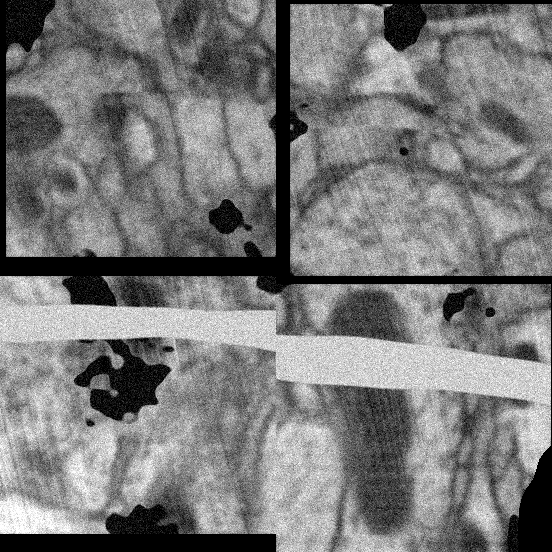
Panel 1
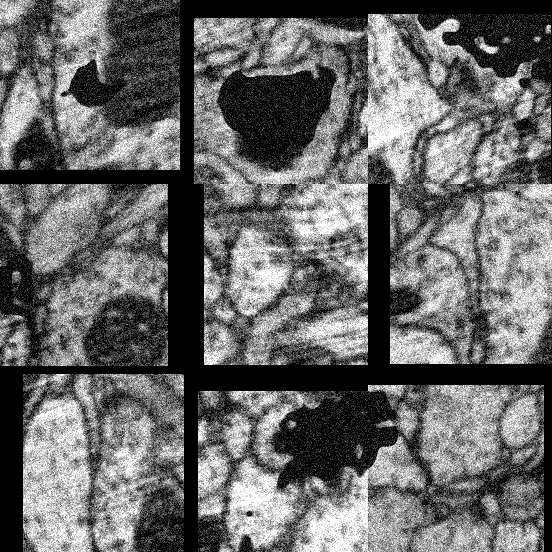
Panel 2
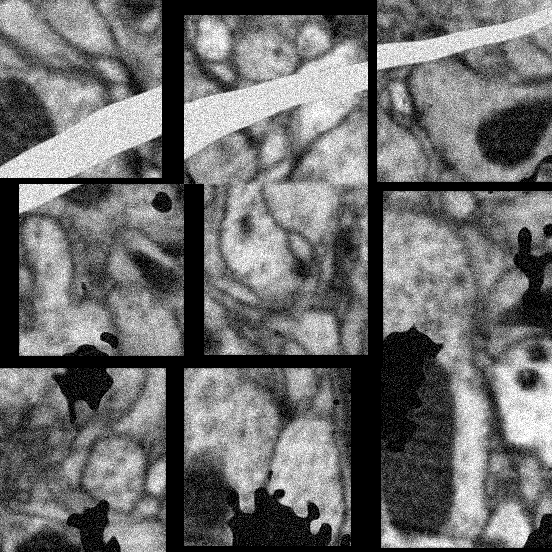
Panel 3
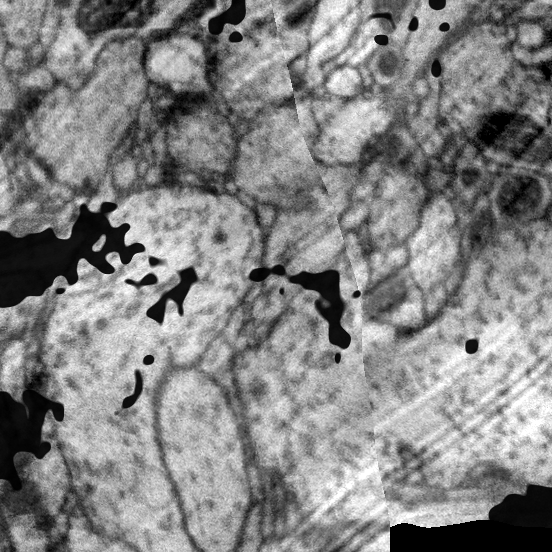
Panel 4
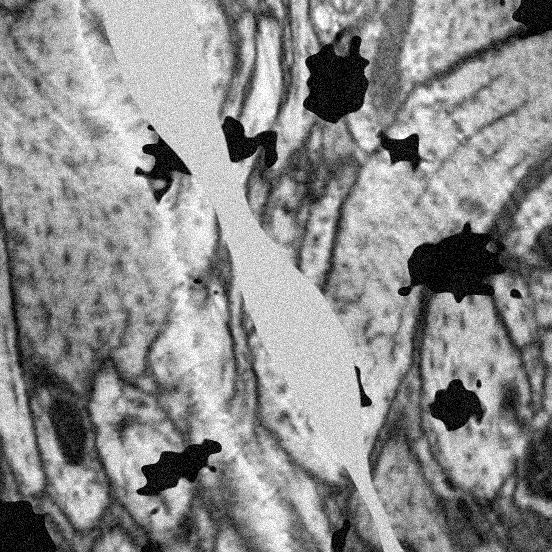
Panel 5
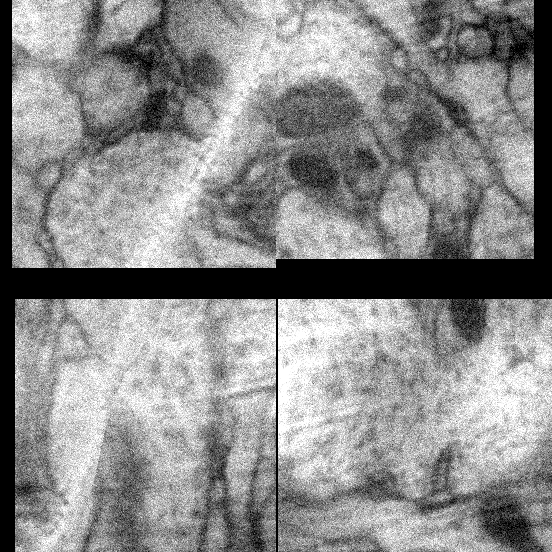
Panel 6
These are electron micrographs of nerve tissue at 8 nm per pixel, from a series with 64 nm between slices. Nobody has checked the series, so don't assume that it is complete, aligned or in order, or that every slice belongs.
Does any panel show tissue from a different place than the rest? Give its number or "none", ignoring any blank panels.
5

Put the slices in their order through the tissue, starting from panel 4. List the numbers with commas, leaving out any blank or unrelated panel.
4, 6, 1, 2, 3

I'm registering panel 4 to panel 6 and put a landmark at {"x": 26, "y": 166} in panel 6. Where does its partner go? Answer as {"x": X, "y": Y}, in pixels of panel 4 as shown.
{"x": 291, "y": 213}

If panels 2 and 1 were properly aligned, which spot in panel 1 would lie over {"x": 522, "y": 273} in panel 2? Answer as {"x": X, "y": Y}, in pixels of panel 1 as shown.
{"x": 430, "y": 259}

